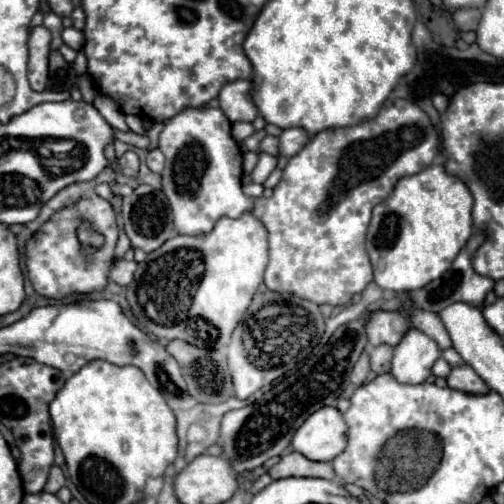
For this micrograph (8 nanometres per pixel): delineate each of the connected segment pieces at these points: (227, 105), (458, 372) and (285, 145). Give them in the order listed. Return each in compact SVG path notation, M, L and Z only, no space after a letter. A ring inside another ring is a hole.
M234 80L228 82L220 90L220 108L228 116L230 122L254 122L258 116L256 104L252 102L252 82L250 80Z
M468 364L452 368L452 372L448 376L448 386L462 390L462 392L472 392L472 394L488 392L488 386L484 384L484 380Z
M288 128L280 134L280 154L292 158L294 154L298 154L308 142L312 140L312 136L306 130L300 128Z

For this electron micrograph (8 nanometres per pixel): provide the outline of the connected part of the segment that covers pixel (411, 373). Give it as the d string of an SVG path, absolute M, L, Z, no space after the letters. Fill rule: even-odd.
M412 328L394 348L390 372L402 384L420 384L430 376L432 364L440 358L440 354L442 350L430 336Z

